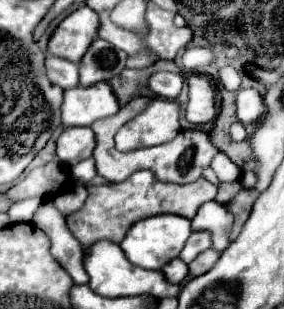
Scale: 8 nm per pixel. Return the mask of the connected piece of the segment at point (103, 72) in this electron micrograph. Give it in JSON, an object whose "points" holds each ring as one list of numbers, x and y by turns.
{"points":[[95,39,79,63,81,85,89,87,97,81,109,81,117,77,125,69,125,61,127,53,115,49,111,43,103,39]]}

